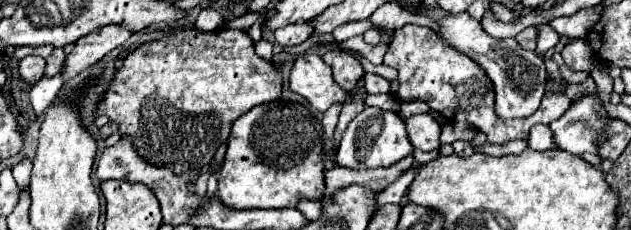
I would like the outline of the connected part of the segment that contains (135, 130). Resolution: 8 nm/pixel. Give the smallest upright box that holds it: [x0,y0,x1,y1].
[97,30,283,172]

